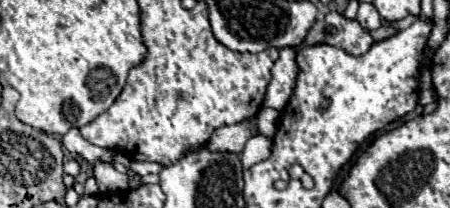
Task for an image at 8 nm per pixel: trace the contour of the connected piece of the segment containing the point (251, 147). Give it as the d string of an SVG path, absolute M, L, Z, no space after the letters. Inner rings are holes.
M254 134L246 144L244 144L244 150L240 152L242 156L242 166L244 168L250 168L252 164L256 162L262 162L270 156L270 148L272 148L272 140L264 134Z

